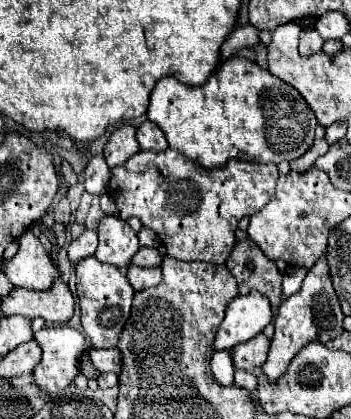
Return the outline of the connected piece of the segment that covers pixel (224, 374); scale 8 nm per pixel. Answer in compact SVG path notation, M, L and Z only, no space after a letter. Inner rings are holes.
M217 350L211 358L211 372L213 372L213 378L223 384L223 386L229 386L233 384L233 360L231 360L231 354L229 352L221 352Z

